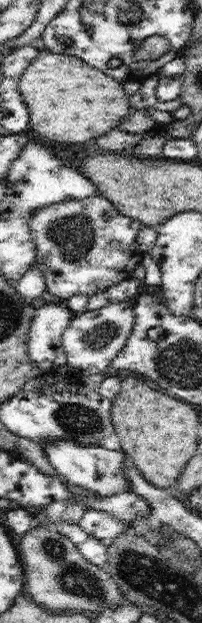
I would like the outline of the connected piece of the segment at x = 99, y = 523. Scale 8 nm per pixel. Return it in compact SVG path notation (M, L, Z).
M89 509L79 521L79 526L87 534L98 538L102 542L109 543L117 538L126 528L127 524L111 516L108 512L102 510Z

